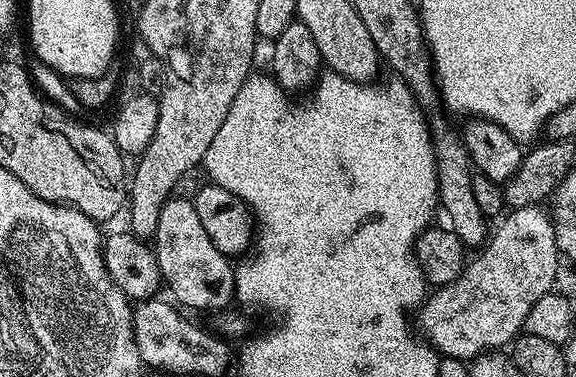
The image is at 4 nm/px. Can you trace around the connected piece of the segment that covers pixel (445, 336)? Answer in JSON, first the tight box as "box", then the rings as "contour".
{"box":[420,205,560,361],"contour":[[[542,205],[513,208],[509,212],[511,215],[507,214],[495,231],[493,228],[488,245],[475,254],[479,255],[474,260],[471,258],[465,264],[460,278],[446,287],[437,288],[427,298],[420,311],[422,331],[427,335],[423,336],[439,356],[473,361],[480,355],[497,352],[505,343],[506,346],[513,344],[526,326],[532,305],[536,305],[536,301],[540,301],[540,297],[544,297],[549,291],[555,290],[560,252],[551,212],[544,208],[546,207]]]}

